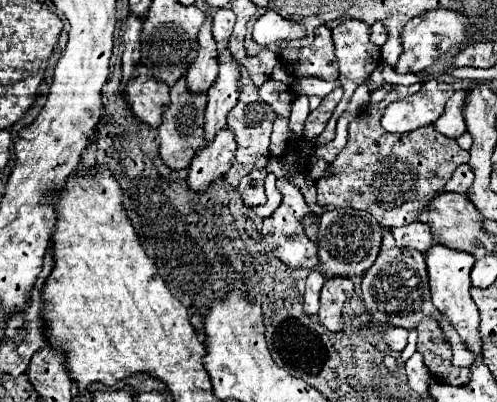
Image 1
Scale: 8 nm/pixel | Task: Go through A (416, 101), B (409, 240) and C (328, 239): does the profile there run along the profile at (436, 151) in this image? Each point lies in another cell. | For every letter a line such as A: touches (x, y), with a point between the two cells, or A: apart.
A: touches (394, 102)
B: touches (405, 225)
C: touches (359, 210)

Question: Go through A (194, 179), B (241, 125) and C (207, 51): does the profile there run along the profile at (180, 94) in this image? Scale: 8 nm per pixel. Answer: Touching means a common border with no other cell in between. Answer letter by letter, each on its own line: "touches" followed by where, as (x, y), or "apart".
A: touches (195, 154)
B: apart
C: touches (191, 89)

